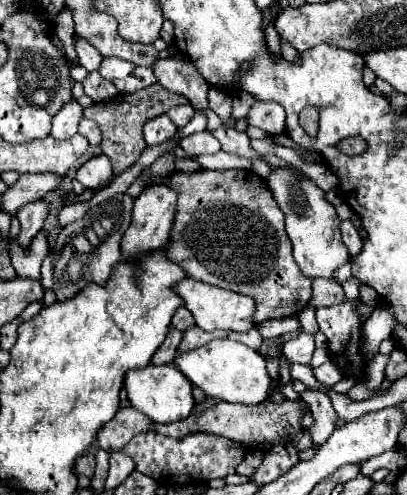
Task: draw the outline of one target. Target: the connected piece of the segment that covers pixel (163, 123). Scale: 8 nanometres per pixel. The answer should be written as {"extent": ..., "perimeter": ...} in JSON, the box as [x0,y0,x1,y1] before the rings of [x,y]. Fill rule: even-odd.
{"extent":[144,115,178,145],"perimeter":[[[168,115],[152,117],[150,121],[144,123],[144,139],[148,145],[160,145],[168,141],[170,137],[174,137],[176,131],[178,127],[168,119]]]}

